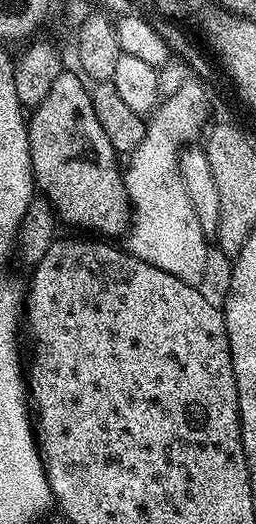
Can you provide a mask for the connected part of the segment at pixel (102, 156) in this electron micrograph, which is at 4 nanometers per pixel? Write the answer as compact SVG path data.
M60 72L47 98L32 109L27 120L35 188L49 201L58 221L86 228L89 234L117 238L113 236L120 232L122 235L131 223L123 168L117 165L119 153L111 146L103 126L99 126L99 118L95 118L86 81L73 72Z

